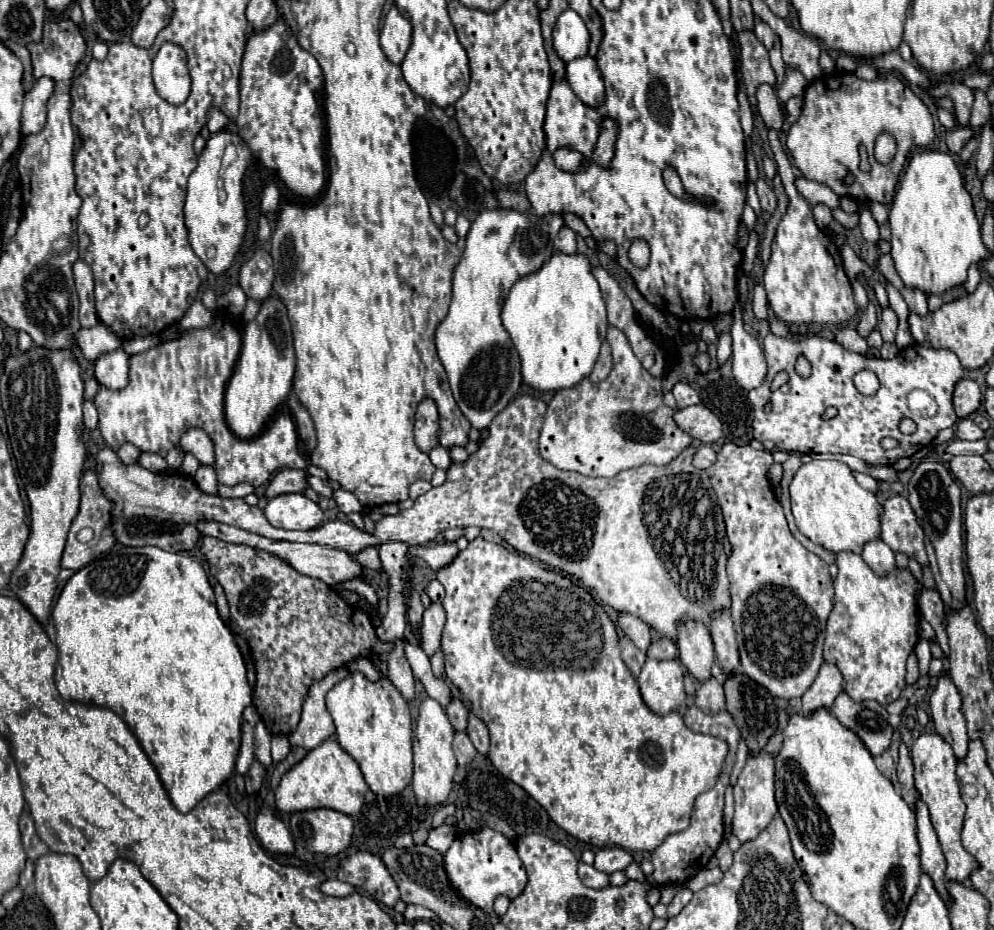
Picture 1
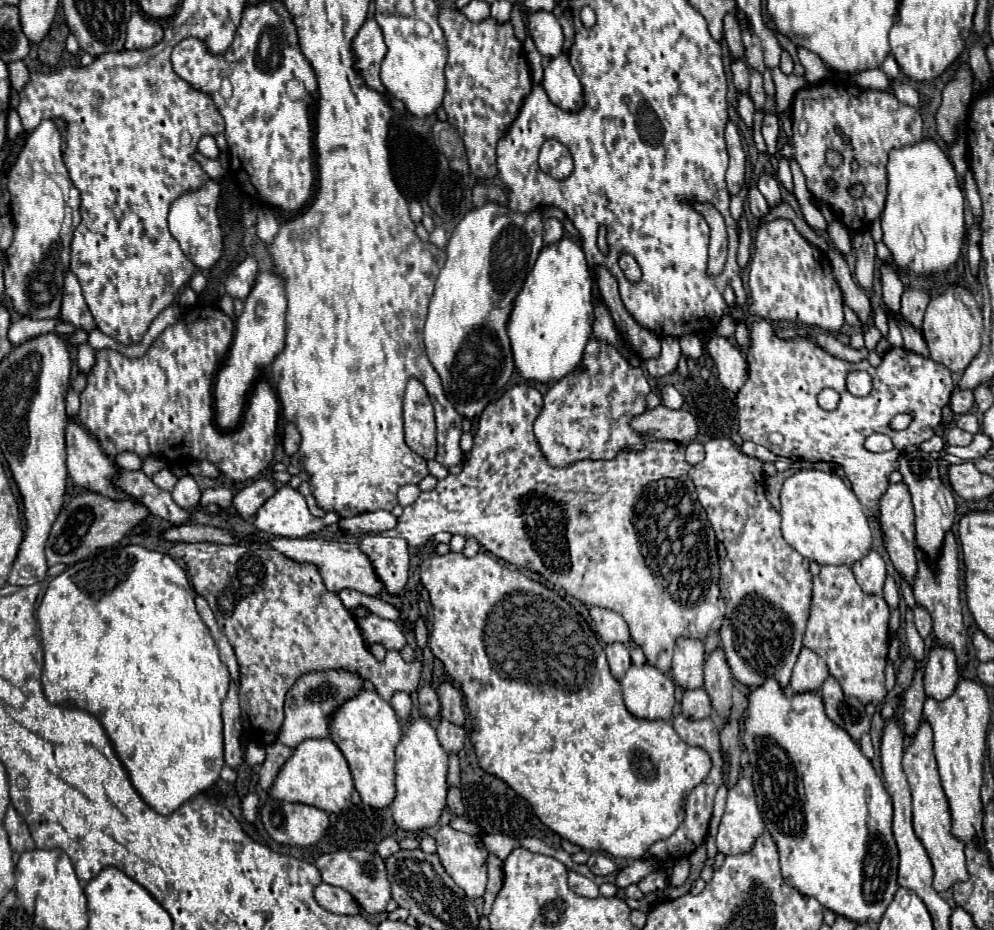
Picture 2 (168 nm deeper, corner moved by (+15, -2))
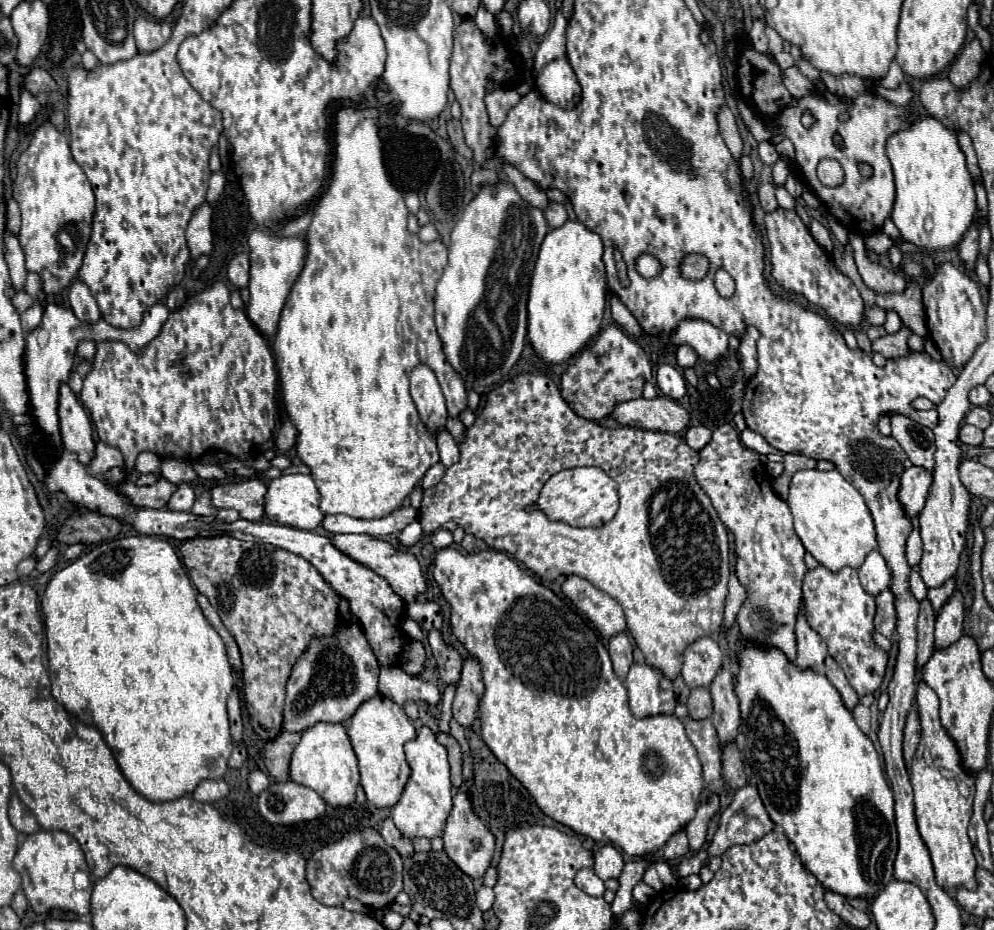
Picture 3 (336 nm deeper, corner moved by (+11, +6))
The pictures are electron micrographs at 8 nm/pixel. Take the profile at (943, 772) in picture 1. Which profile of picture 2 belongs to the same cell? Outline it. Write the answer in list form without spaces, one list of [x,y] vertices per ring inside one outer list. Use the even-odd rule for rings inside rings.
[[[924,722],[916,736],[912,738],[912,744],[904,750],[902,760],[904,772],[908,776],[908,784],[912,790],[912,804],[914,804],[914,832],[924,844],[932,866],[934,866],[934,890],[944,892],[958,880],[968,880],[966,870],[966,856],[964,856],[964,844],[956,840],[950,834],[950,808],[944,800],[944,790],[940,784],[938,768],[936,768],[936,756],[932,748],[932,728],[928,722]]]

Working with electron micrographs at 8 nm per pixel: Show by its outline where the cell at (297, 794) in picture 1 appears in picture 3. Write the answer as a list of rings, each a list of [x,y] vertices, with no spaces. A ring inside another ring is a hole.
[[[316,722],[312,728],[302,732],[302,738],[292,754],[290,776],[296,784],[316,790],[326,804],[350,806],[356,798],[356,788],[360,784],[358,762],[352,750],[346,726],[336,722]]]

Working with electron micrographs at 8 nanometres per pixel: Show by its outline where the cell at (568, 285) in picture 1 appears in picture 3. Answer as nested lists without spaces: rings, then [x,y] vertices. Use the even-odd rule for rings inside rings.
[[[566,220],[560,228],[546,234],[528,298],[528,340],[544,362],[566,362],[598,334],[608,292],[602,254],[604,244],[600,236],[578,220]]]

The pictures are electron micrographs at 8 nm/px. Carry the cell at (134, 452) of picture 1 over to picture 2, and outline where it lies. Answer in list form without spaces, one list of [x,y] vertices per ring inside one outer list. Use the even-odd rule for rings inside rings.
[[[120,452],[114,458],[114,462],[124,470],[140,470],[142,468],[142,460],[134,452]]]

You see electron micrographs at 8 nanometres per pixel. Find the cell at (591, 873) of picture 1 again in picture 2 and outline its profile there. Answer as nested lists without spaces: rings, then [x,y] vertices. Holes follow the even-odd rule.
[[[572,870],[570,876],[568,876],[568,886],[570,886],[576,894],[580,894],[580,896],[586,896],[586,898],[596,898],[596,896],[598,896],[598,884],[592,882],[590,878],[574,872],[574,870]]]

